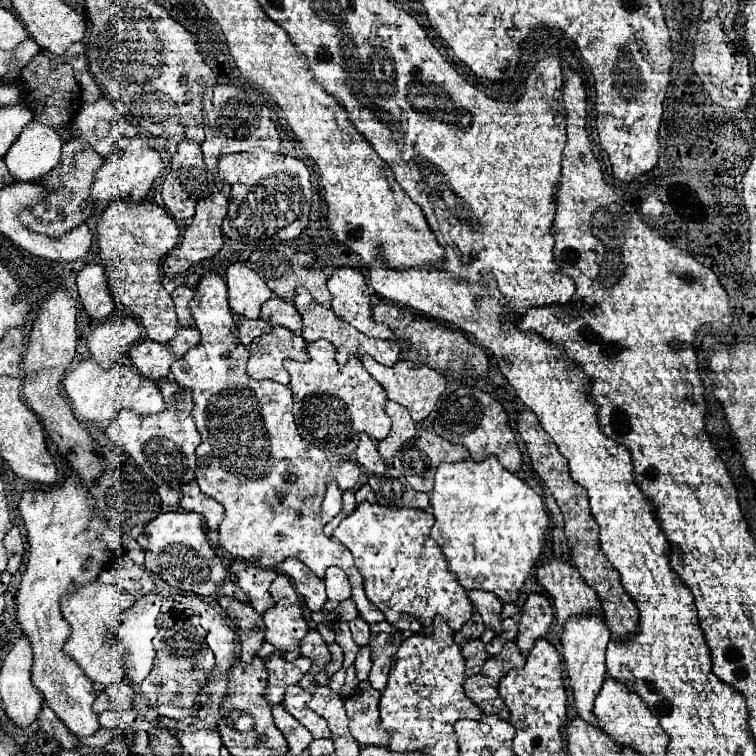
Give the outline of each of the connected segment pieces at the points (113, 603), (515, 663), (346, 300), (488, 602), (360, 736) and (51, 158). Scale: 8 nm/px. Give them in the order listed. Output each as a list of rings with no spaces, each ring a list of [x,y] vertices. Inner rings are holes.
[[[87,582],[79,586],[73,594],[67,594],[61,600],[63,618],[71,624],[71,636],[65,642],[63,650],[85,670],[85,674],[103,686],[111,686],[123,680],[125,676],[125,658],[123,658],[123,642],[119,640],[119,626],[123,622],[123,612],[135,604],[135,598],[125,592],[117,590],[111,584],[103,582]]]
[[[507,642],[497,656],[489,658],[481,666],[481,672],[477,676],[465,678],[465,682],[463,682],[465,694],[483,710],[483,714],[495,714],[499,718],[509,720],[509,708],[499,698],[497,686],[509,670],[523,668],[523,664],[525,664],[525,658],[519,652],[517,644]]]
[[[339,268],[327,280],[331,292],[331,310],[355,326],[359,332],[373,336],[373,338],[393,338],[393,330],[377,324],[371,318],[371,304],[369,304],[369,286],[359,270],[353,268]]]
[[[469,590],[467,592],[469,600],[473,602],[475,610],[483,616],[483,622],[485,622],[485,628],[493,630],[495,634],[501,632],[501,608],[503,608],[503,602],[493,596],[491,592],[485,592],[485,590]]]
[[[377,690],[355,692],[345,700],[349,718],[349,732],[359,746],[387,746],[389,734],[379,726],[379,698]]]
[[[29,122],[9,148],[5,164],[19,182],[35,182],[59,164],[63,138],[49,126]]]

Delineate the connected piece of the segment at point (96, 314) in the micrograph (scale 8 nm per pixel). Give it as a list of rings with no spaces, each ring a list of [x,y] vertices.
[[[87,264],[77,272],[77,292],[85,312],[95,320],[107,318],[117,308],[101,264]]]

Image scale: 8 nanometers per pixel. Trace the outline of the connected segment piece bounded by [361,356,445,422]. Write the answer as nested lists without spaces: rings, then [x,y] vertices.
[[[363,356],[361,364],[383,386],[389,400],[403,404],[411,412],[411,418],[415,422],[421,422],[429,416],[429,412],[435,408],[439,396],[445,390],[445,378],[425,364],[415,364],[411,360],[399,360],[395,366],[383,366],[383,364],[377,364],[371,356]]]

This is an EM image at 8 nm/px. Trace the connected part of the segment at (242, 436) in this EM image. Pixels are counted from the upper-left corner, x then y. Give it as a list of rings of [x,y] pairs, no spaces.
[[[215,272],[201,276],[195,288],[195,296],[189,302],[189,308],[201,332],[201,340],[193,350],[189,350],[175,364],[171,364],[171,372],[179,386],[191,388],[193,392],[193,418],[201,434],[201,444],[197,448],[195,480],[201,492],[215,498],[225,508],[225,516],[219,524],[219,544],[233,558],[255,562],[261,568],[273,568],[276,564],[281,564],[285,558],[295,557],[315,576],[325,578],[325,570],[329,566],[339,566],[351,582],[353,602],[357,606],[359,616],[367,624],[381,622],[383,612],[379,612],[371,602],[367,602],[363,580],[353,564],[351,552],[347,552],[343,544],[327,538],[323,532],[321,502],[325,496],[325,484],[329,476],[329,460],[321,448],[299,436],[299,430],[291,414],[293,398],[289,386],[283,386],[279,382],[257,382],[247,376],[245,364],[249,358],[249,350],[243,344],[239,344],[239,334],[233,322],[231,308],[227,304],[227,286],[223,278]]]

